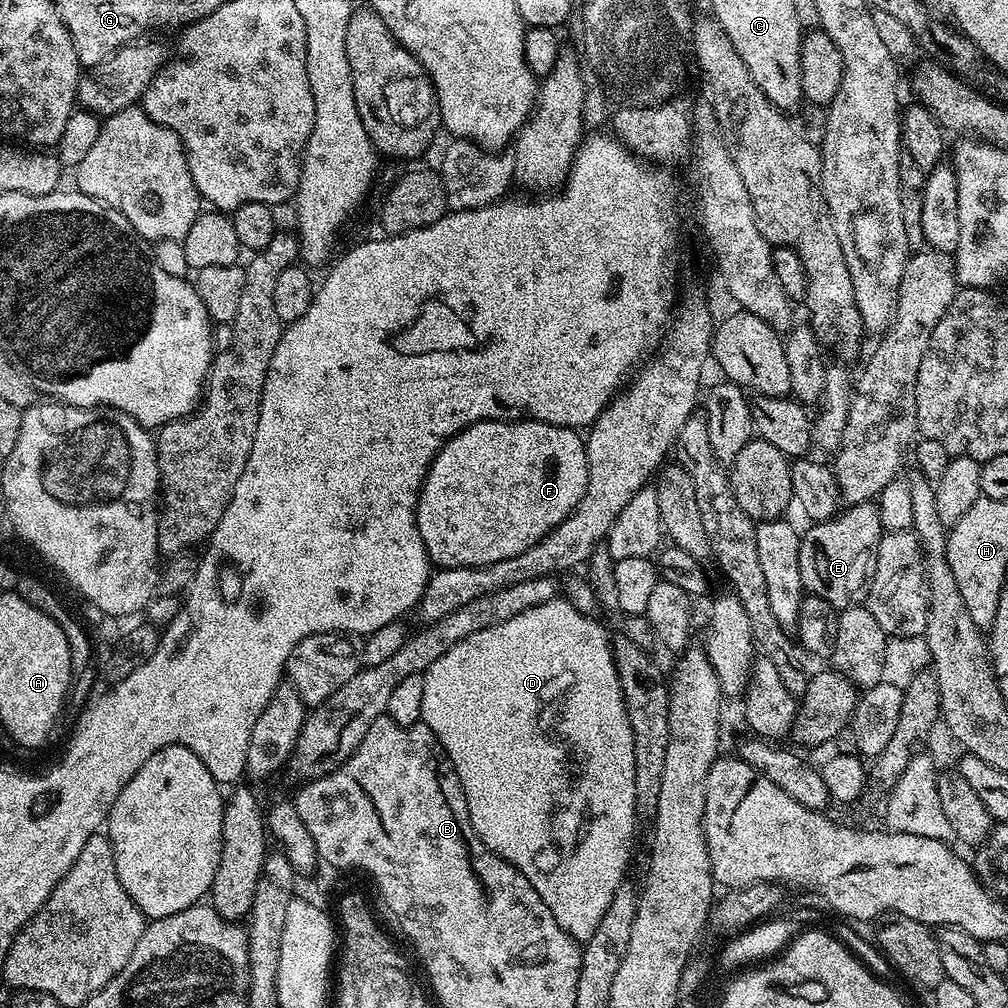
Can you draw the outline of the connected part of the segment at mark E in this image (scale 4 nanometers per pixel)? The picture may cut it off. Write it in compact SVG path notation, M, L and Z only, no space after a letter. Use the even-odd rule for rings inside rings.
M875 503L854 504L845 509L831 520L813 523L812 529L800 537L800 573L805 589L814 590L834 610L860 606L867 601L880 538L885 533Z

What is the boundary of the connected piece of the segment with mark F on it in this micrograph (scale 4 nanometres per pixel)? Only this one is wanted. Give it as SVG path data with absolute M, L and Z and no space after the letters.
M483 420L462 430L457 436L451 436L440 448L434 458L430 470L420 487L420 497L416 503L416 525L422 534L422 542L428 551L428 559L440 568L481 568L494 562L502 562L502 558L514 558L514 554L522 554L522 550L530 550L550 530L554 530L578 506L578 502L586 494L588 485L588 463L584 453L584 440L579 431L570 428L559 428L553 424L544 424L540 420Z

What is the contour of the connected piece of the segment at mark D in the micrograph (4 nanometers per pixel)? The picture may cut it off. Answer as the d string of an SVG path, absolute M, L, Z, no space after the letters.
M557 598L542 602L542 606L534 606L522 614L514 614L514 618L506 618L506 622L470 634L470 638L462 638L462 642L446 650L446 654L442 654L442 658L438 658L438 662L434 662L422 674L424 685L420 719L444 747L444 752L456 771L456 777L464 787L470 822L478 838L491 852L515 866L527 878L530 886L538 890L540 896L550 898L554 918L580 942L587 940L598 922L602 922L602 914L606 914L606 906L610 906L614 890L625 883L628 851L632 848L632 835L635 834L638 823L634 794L634 742L631 739L630 718L626 714L616 659L612 656L612 645L609 637L604 637L603 626L596 620L598 619L591 615L580 613L567 599Z

